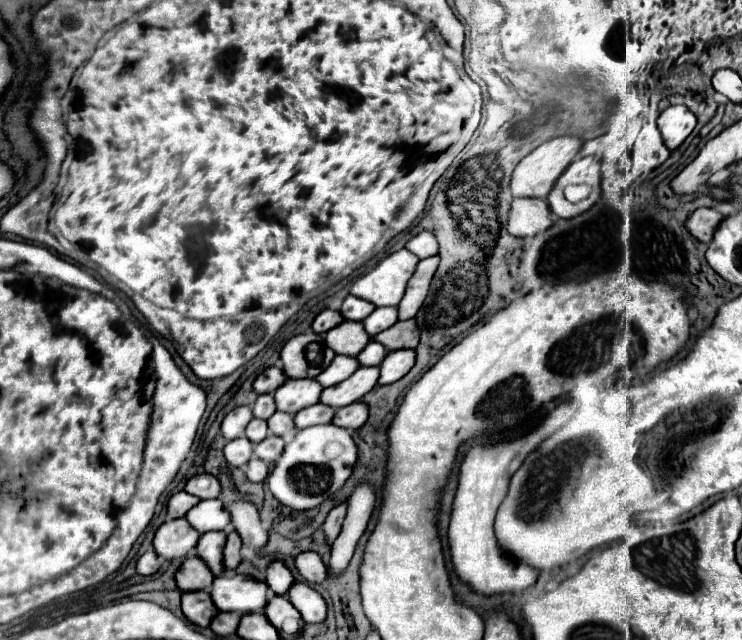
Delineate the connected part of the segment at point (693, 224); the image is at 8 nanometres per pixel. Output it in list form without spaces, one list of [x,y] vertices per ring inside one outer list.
[[[698,208],[692,212],[686,220],[686,230],[696,238],[702,240],[704,244],[712,242],[712,234],[716,230],[716,224],[722,220],[722,214],[718,214],[712,208]]]

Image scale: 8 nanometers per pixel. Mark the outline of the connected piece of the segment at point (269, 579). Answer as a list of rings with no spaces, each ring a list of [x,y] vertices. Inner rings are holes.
[[[272,562],[268,566],[266,574],[268,574],[266,576],[266,584],[270,586],[270,590],[276,596],[286,596],[290,592],[290,586],[294,584],[294,578],[292,578],[290,570],[282,562]]]

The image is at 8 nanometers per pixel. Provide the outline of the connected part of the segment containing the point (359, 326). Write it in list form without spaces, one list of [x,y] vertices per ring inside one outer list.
[[[344,320],[326,334],[326,344],[336,354],[346,354],[346,356],[358,356],[358,352],[364,350],[368,342],[370,336],[364,330],[364,324],[352,320]]]

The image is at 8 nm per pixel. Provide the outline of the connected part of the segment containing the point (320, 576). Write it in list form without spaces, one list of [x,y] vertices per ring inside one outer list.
[[[302,552],[296,556],[296,568],[300,576],[310,584],[322,584],[328,576],[328,568],[316,552]]]

